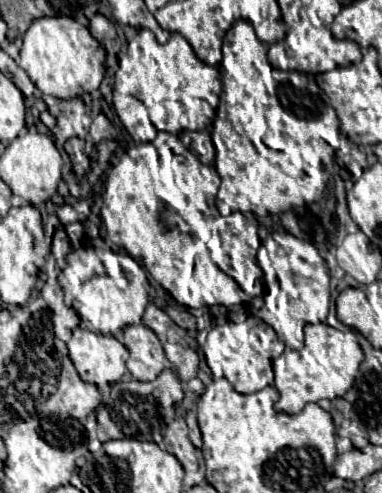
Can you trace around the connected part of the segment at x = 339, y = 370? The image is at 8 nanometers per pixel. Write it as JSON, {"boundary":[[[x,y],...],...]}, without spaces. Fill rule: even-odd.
{"boundary":[[[326,323],[306,325],[306,345],[302,351],[284,351],[274,361],[276,389],[280,393],[280,401],[276,403],[276,411],[284,413],[300,413],[306,403],[320,399],[336,399],[344,397],[344,393],[354,383],[358,373],[358,365],[362,363],[362,349],[352,331],[338,331]]]}

